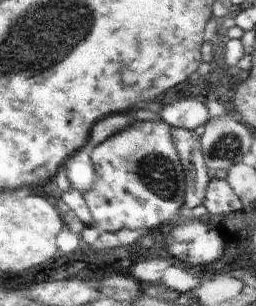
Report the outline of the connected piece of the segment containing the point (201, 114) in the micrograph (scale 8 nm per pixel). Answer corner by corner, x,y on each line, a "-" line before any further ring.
180,97
161,102
162,108
158,111
161,119
174,129
194,130
203,122
209,120
206,106
193,97

